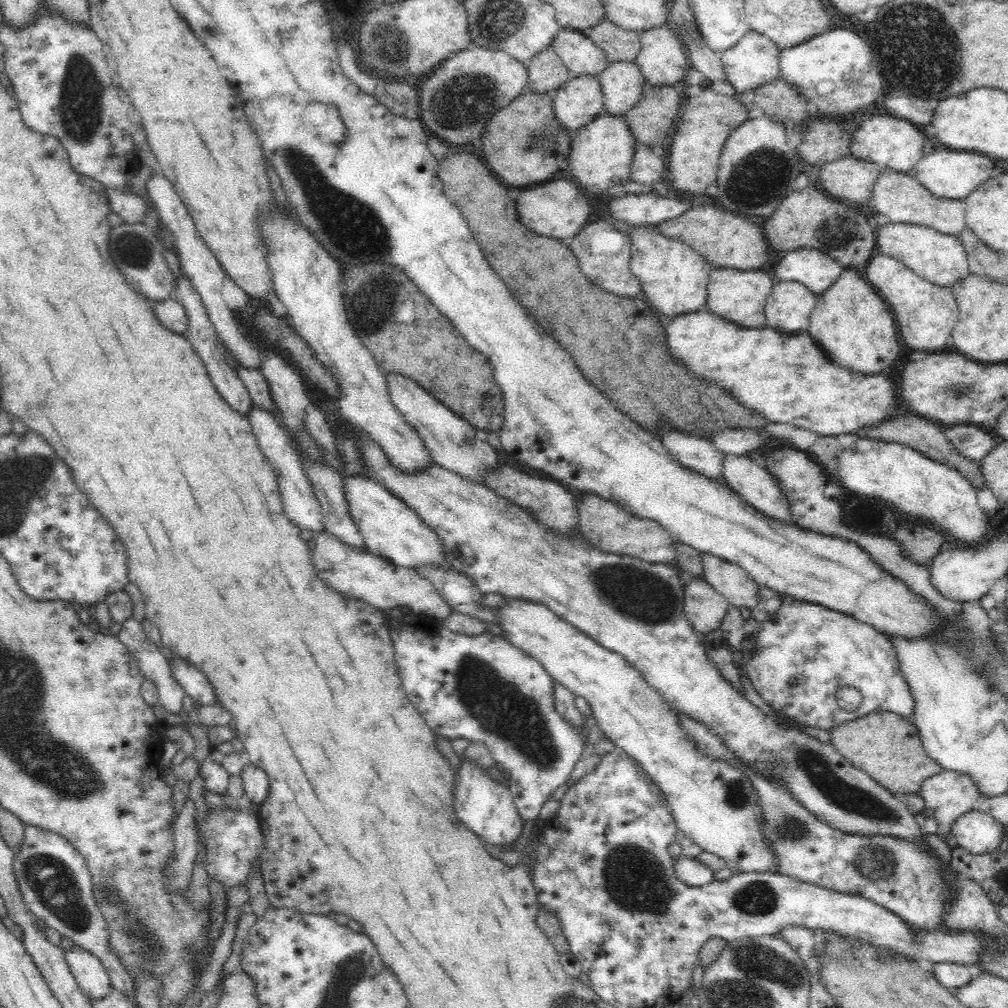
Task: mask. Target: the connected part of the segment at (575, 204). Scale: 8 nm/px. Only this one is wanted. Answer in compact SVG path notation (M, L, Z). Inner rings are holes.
M558 179L548 183L543 182L536 188L526 189L526 192L515 191L514 199L517 204L517 218L526 228L540 236L561 240L574 236L585 224L589 223L588 217L593 210L596 198L588 195L574 182L568 179Z

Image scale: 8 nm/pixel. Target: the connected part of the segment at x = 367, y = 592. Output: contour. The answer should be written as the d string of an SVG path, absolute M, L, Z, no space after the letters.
M328 531L314 534L316 544L311 551L312 562L326 585L351 597L366 601L383 612L394 607L407 606L411 613L425 614L444 620L452 611L451 606L438 594L432 583L428 583L416 569L396 566L390 560L374 556L366 548L359 549L344 544L340 538Z

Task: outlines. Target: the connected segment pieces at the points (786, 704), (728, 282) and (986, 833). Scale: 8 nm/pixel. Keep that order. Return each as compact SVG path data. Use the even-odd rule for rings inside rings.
M780 594L781 607L771 621L755 621L752 616L744 621L742 638L742 664L746 667L754 688L764 702L776 713L785 714L800 725L814 726L829 731L844 721L856 720L871 712L888 711L911 719L914 697L900 667L896 649L884 633L873 626L856 620L853 615L842 614L819 604L804 602L787 594ZM841 686L853 686L862 695L861 703L855 711L838 708L836 690Z
M711 268L704 309L740 327L765 328L765 305L774 286L772 277L760 269Z
M972 810L960 816L951 826L955 847L978 855L998 850L1004 839L1004 826L992 816Z

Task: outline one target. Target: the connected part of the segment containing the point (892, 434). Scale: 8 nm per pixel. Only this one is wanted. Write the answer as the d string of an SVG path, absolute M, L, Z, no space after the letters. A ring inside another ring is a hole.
M900 413L898 416L882 421L876 426L866 427L861 430L860 434L865 438L870 438L878 442L896 442L906 445L910 449L921 452L924 456L931 458L940 464L948 465L962 473L964 478L967 478L974 487L978 490L985 489L985 482L982 478L981 466L978 460L968 460L964 458L956 449L952 447L952 443L944 437L943 426L937 422L926 420L911 413Z

